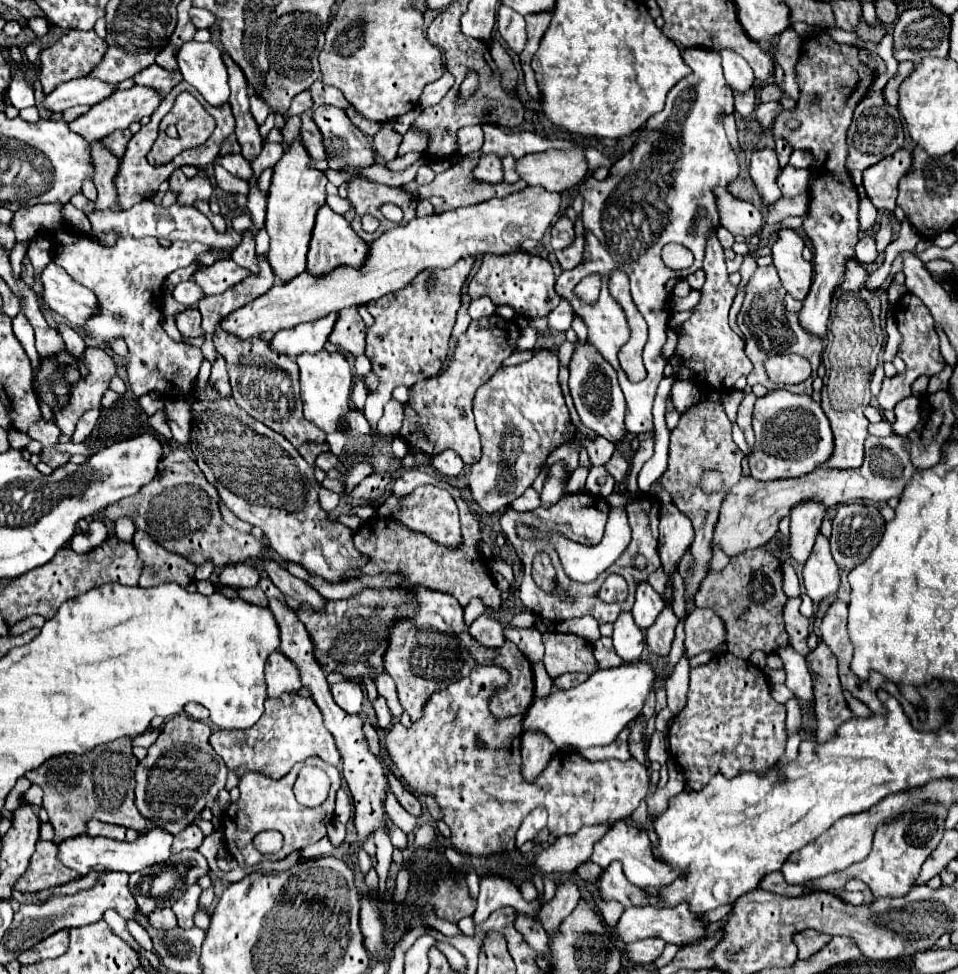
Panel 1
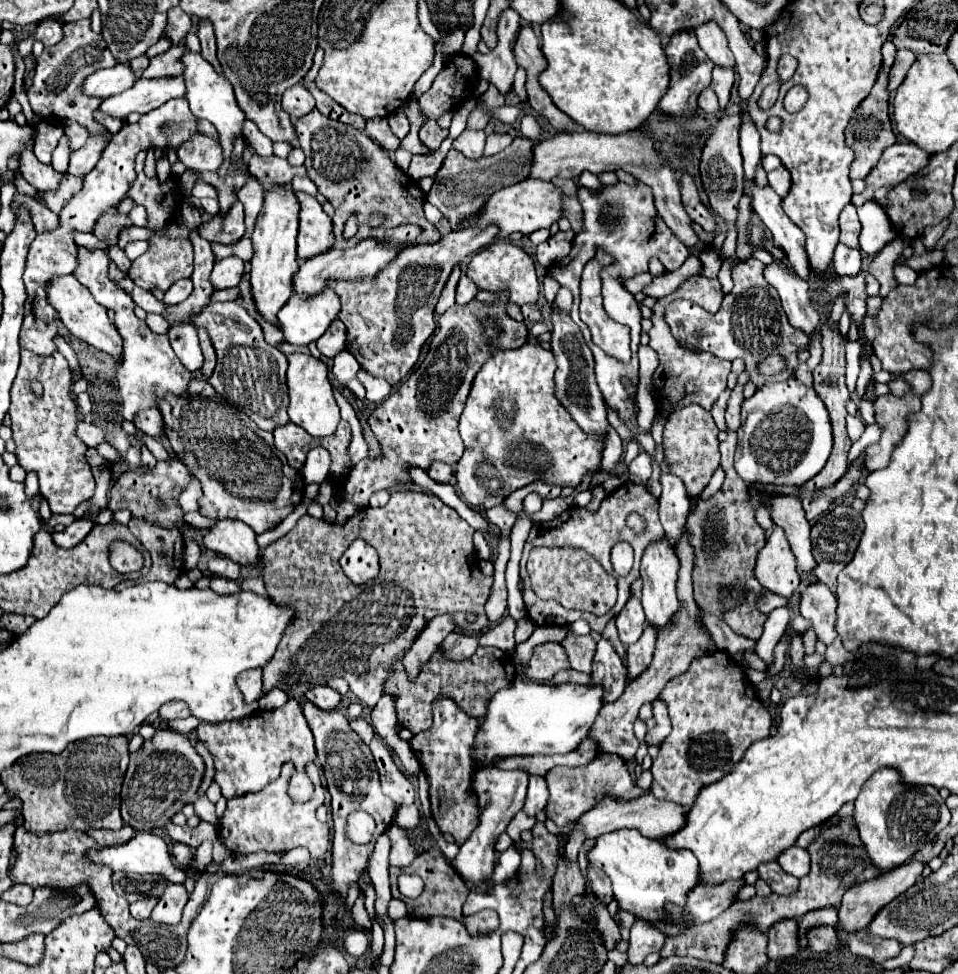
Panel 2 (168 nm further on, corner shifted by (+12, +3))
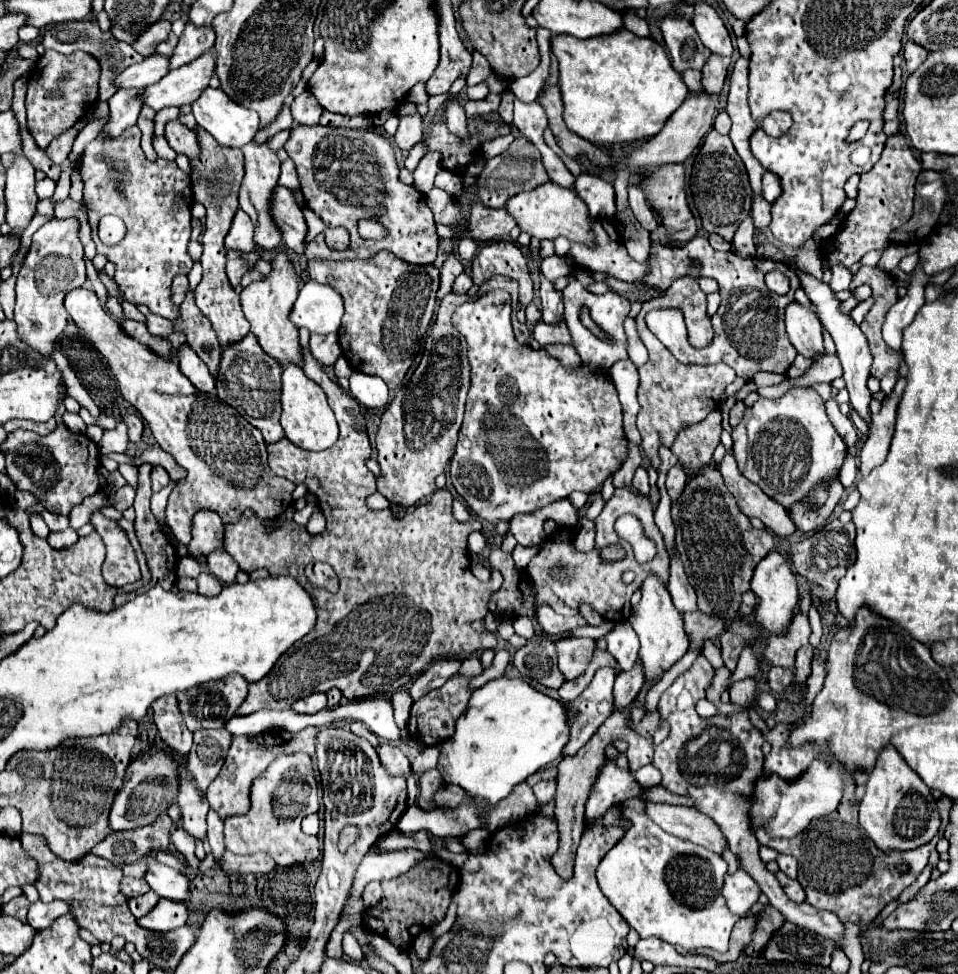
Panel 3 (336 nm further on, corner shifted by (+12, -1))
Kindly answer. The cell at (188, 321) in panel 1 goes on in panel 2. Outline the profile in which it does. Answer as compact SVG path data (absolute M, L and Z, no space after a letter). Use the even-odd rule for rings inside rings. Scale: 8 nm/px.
M179 323L169 327L169 341L181 363L189 367L189 371L199 371L203 363L203 353L197 339L197 329L191 323Z

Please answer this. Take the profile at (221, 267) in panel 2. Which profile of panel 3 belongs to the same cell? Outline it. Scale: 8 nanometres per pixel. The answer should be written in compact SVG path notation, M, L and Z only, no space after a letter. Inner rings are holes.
M227 261L227 277L231 281L233 287L237 287L241 283L241 277L251 269L251 263L245 261Z

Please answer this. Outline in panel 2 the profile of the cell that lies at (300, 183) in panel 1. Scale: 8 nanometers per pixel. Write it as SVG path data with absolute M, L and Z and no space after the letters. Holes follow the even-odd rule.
M271 185L265 191L263 211L257 217L255 231L253 231L253 259L249 281L253 289L253 299L259 313L277 325L277 311L289 301L291 297L291 277L297 271L297 233L299 233L299 201L291 185Z

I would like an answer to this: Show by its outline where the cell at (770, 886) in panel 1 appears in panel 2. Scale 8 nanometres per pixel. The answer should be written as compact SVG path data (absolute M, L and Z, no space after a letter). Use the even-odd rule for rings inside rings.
M775 861L761 863L761 867L757 867L757 873L759 873L759 879L763 879L771 887L771 891L777 895L791 895L797 891L799 879L785 875L785 871L781 871L779 863Z

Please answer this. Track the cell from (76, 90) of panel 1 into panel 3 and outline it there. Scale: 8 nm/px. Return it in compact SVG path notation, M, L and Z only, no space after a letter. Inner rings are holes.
M153 53L145 57L141 63L127 67L119 77L117 85L119 87L149 87L157 83L161 77L169 73L169 57Z

